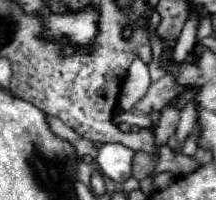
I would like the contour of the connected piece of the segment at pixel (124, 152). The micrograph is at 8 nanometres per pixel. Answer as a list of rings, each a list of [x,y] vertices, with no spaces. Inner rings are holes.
[[[101,144],[97,156],[99,170],[115,182],[125,182],[127,178],[131,178],[133,154],[135,152],[123,144]]]

